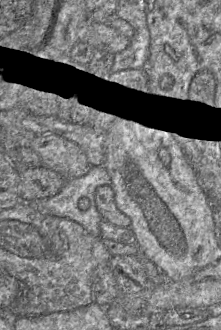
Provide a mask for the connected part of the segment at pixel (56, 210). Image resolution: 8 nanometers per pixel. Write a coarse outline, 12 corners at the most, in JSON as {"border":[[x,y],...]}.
{"border":[[91,166],[56,195],[36,204],[100,237],[95,191],[111,186],[106,168]]}

